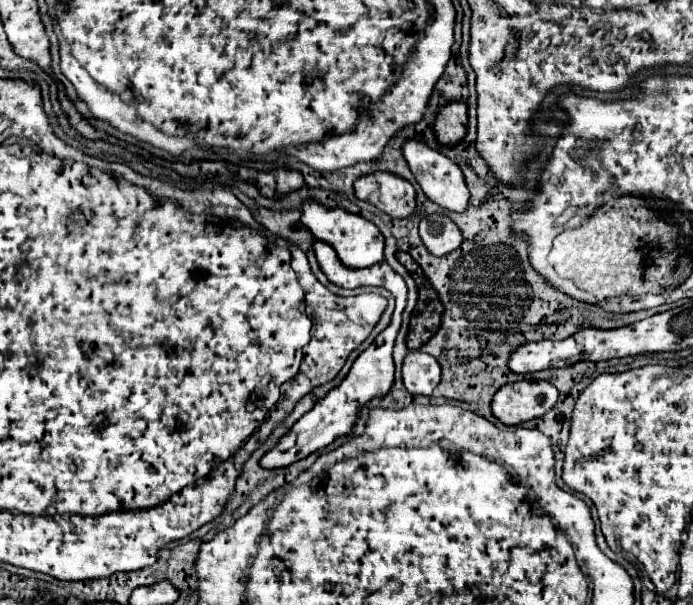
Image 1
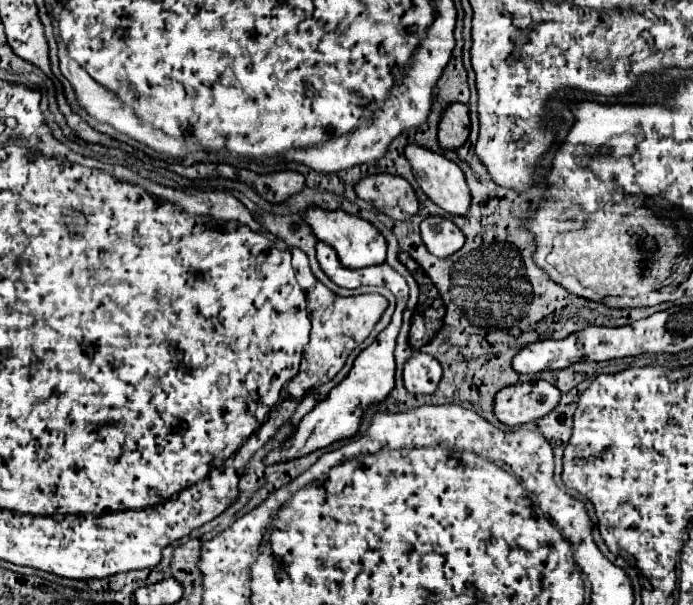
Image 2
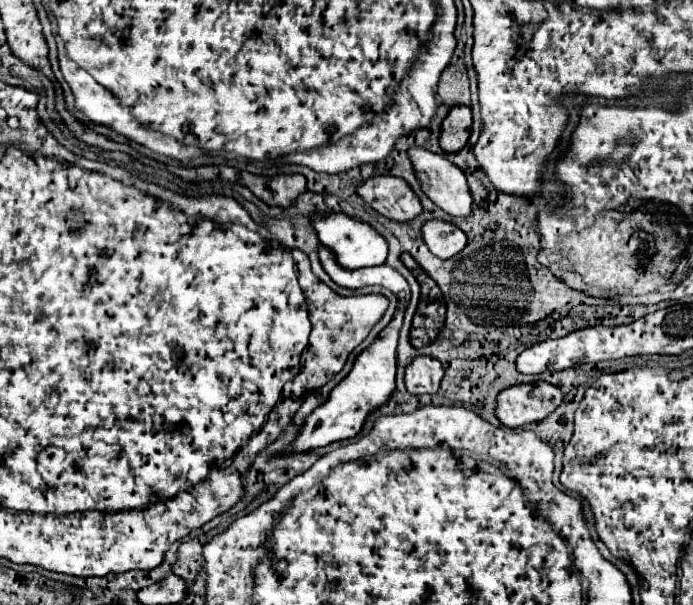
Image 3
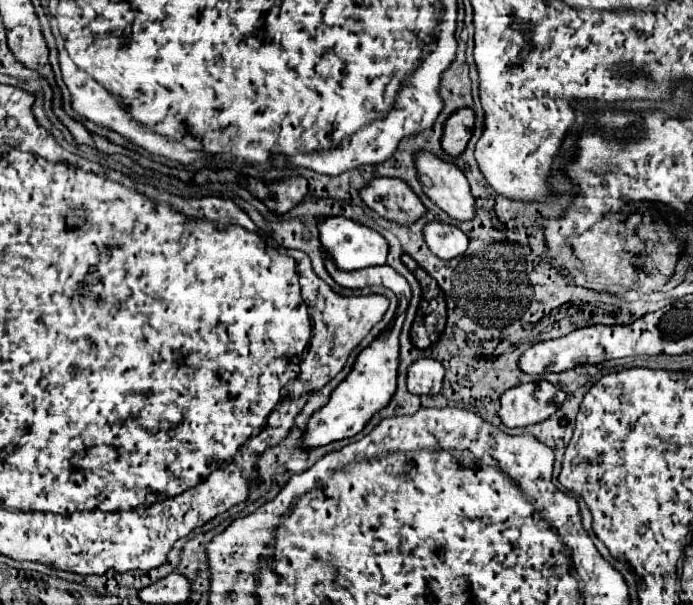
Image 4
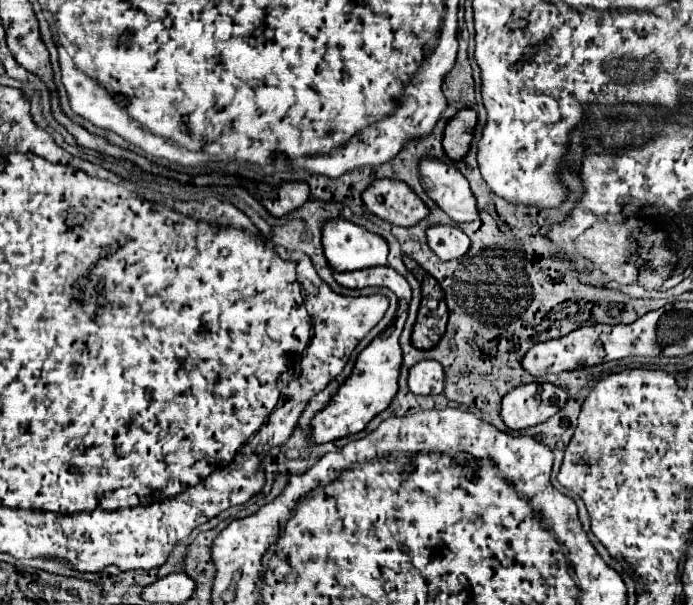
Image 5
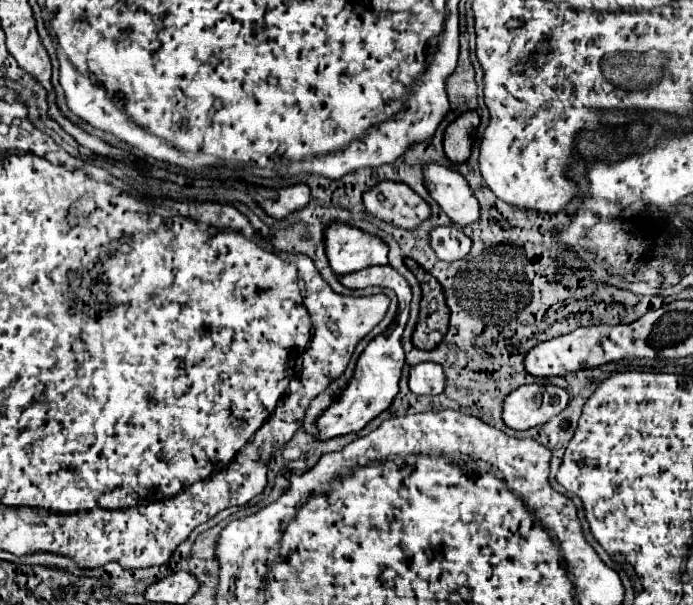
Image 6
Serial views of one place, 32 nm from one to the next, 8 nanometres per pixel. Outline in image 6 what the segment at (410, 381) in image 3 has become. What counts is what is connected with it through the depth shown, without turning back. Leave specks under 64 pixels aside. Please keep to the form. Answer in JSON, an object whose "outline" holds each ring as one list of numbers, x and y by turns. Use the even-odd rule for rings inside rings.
{"outline":[[420,362,410,368,410,390,422,396,436,396,444,392,444,370,436,362]]}

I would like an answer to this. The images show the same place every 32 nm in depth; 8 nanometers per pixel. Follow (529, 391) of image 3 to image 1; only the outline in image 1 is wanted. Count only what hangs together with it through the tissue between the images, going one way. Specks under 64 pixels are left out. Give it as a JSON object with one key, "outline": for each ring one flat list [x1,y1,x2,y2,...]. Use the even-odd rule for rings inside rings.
{"outline":[[550,382,504,384,492,398,492,414,508,426,516,426,546,414,558,400,558,390]]}

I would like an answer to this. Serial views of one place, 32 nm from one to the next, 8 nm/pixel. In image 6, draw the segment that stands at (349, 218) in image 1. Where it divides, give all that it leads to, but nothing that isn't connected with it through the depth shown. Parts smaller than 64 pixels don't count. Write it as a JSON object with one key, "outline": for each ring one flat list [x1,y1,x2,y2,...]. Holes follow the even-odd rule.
{"outline":[[332,222,324,232,328,262,336,274,388,264,388,246,378,236,344,222]]}

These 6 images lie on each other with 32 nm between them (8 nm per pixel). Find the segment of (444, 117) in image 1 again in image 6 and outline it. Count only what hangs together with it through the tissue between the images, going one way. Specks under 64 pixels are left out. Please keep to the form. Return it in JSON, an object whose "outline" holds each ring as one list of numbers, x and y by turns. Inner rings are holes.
{"outline":[[474,110,462,112,456,120,448,124,444,132,444,152,454,164,468,160,472,140,474,140,472,132,478,128,478,124,480,124,480,118]]}

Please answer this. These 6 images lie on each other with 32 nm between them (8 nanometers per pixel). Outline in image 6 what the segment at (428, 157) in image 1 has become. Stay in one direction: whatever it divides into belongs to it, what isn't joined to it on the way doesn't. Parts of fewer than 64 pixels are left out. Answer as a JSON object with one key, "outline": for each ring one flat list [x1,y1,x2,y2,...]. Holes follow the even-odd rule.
{"outline":[[426,164,424,186,456,226,462,228,478,220,480,204,472,194,466,178,456,168]]}

